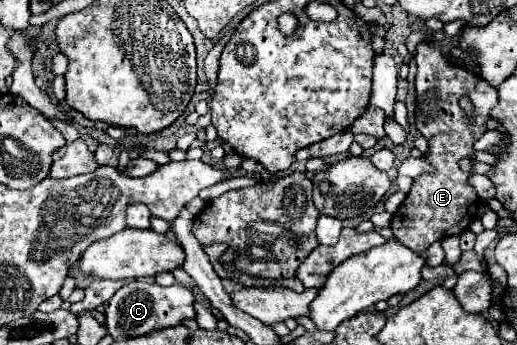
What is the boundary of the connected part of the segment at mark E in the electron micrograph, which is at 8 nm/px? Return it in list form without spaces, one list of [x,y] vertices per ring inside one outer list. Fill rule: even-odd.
[[[429,42],[417,44],[417,114],[415,126],[429,140],[431,152],[427,158],[435,166],[435,174],[423,174],[415,178],[411,192],[405,202],[397,208],[391,230],[393,236],[411,248],[413,252],[427,250],[433,242],[443,240],[453,234],[461,234],[469,228],[473,218],[477,216],[479,198],[477,192],[467,184],[469,174],[459,168],[461,158],[473,158],[473,142],[485,134],[485,122],[489,120],[489,112],[497,106],[497,88],[489,86],[479,74],[465,70],[463,66],[451,64],[439,48]],[[461,96],[469,96],[473,102],[473,118],[467,118],[465,110],[457,108],[457,100]]]

